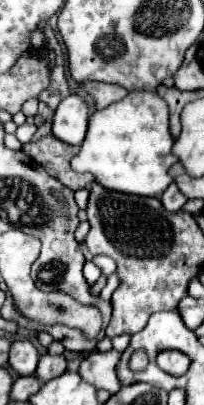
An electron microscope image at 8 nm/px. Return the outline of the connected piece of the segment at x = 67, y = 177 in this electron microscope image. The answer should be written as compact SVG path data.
M45 135L37 141L31 141L23 145L23 151L41 167L45 167L55 179L59 179L65 187L77 191L87 187L93 181L91 173L77 173L71 169L71 159L75 153L79 153L79 147L71 147L63 143L61 139L55 139L55 135Z

